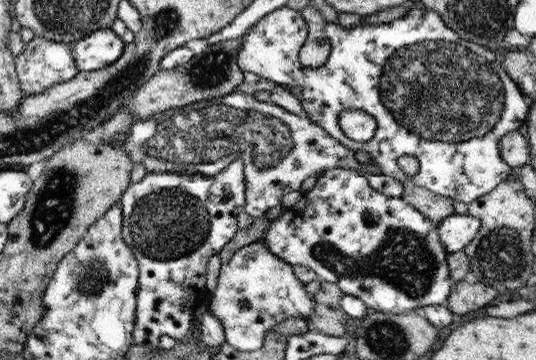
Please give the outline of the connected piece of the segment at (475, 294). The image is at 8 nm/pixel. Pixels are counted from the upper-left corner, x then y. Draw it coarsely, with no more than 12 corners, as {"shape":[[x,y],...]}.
{"shape":[[456,281],[445,305],[453,314],[487,306],[499,290]]}

